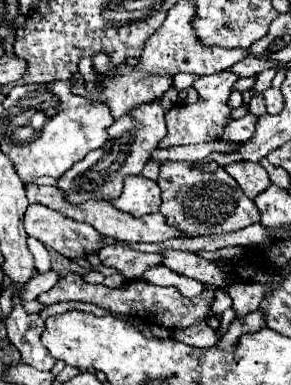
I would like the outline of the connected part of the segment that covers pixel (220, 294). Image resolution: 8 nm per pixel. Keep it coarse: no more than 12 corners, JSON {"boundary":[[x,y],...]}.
{"boundary":[[226,288],[216,290],[212,310],[222,314],[232,306],[232,298]]}

